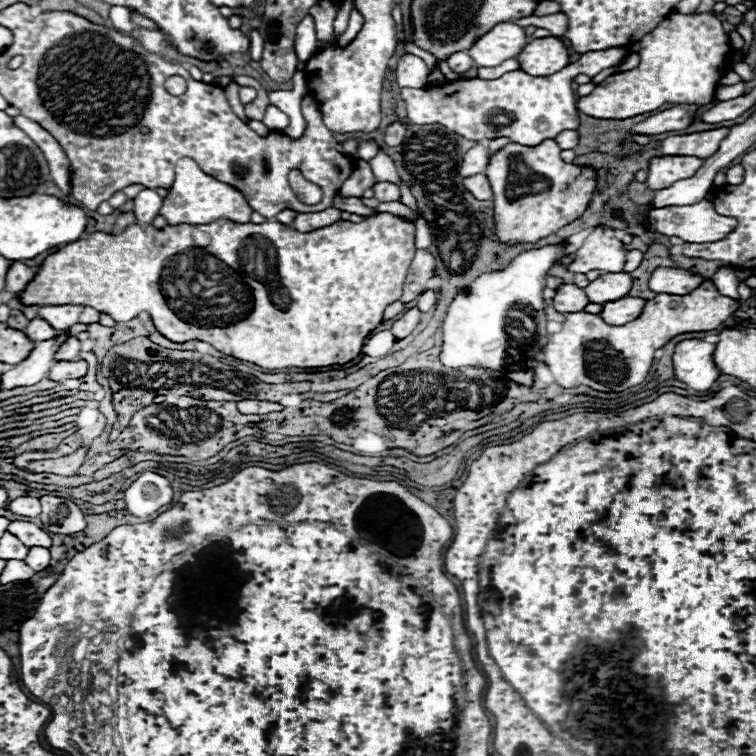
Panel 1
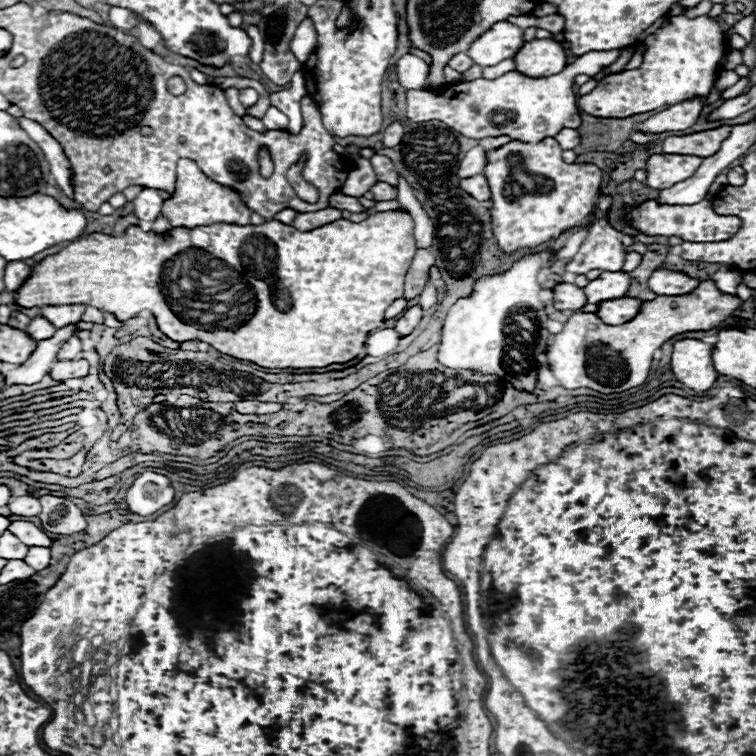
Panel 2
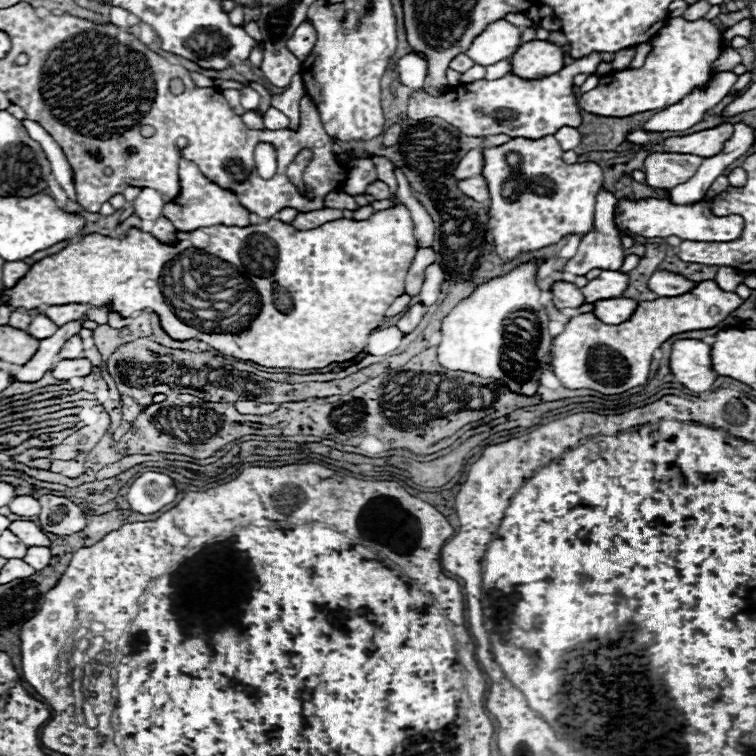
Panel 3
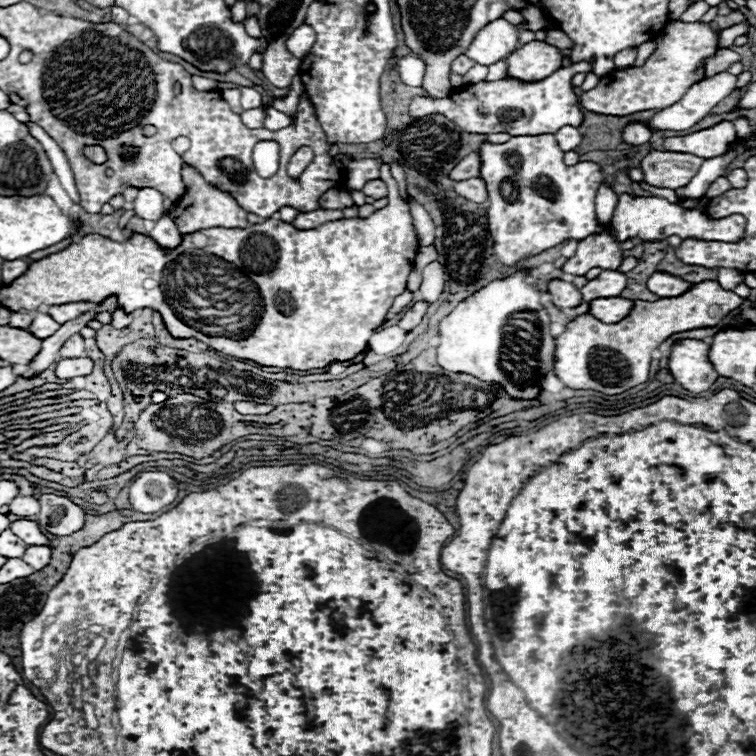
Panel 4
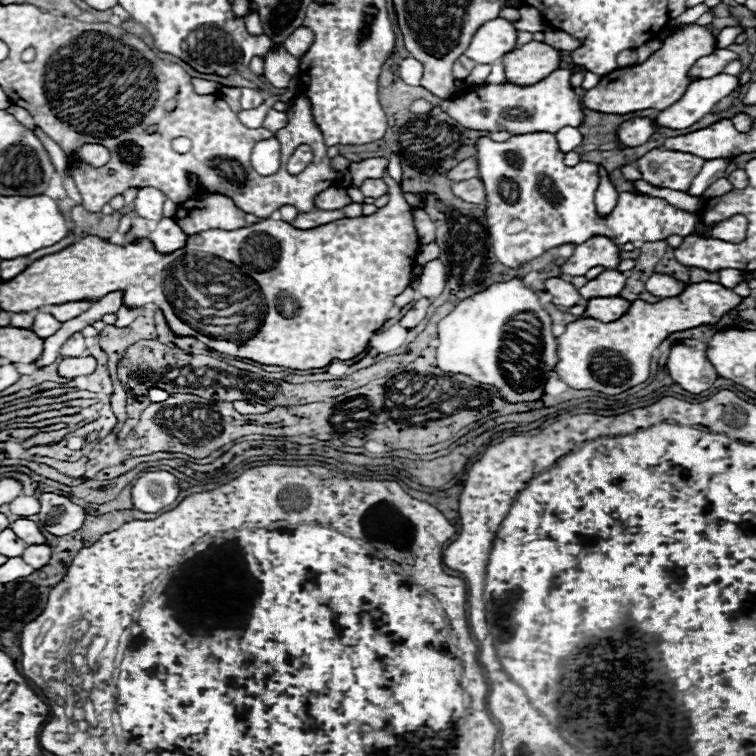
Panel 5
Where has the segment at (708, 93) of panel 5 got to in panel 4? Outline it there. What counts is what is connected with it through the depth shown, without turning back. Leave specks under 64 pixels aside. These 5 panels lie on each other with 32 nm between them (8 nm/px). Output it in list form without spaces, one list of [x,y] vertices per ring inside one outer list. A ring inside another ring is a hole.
[[[720,72],[700,84],[694,84],[682,100],[660,110],[650,118],[652,130],[686,130],[700,122],[724,96],[736,88],[736,76]]]

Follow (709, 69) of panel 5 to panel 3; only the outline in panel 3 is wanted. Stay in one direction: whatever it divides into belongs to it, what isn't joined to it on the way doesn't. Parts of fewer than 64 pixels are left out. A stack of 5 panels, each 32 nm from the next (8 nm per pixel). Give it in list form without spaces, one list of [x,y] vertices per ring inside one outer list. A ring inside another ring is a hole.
[[[724,48],[724,52],[720,54],[720,60],[716,60],[716,64],[714,64],[714,72],[732,70],[740,62],[742,62],[742,56],[734,48]]]

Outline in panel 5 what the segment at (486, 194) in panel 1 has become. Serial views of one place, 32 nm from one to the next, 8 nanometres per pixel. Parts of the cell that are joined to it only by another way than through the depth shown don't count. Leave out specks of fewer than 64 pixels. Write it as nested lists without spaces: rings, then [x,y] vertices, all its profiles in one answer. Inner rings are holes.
[[[480,178],[454,182],[452,192],[456,192],[456,196],[460,196],[462,200],[468,200],[468,202],[474,202],[474,204],[482,204],[486,200],[486,188],[484,188]]]

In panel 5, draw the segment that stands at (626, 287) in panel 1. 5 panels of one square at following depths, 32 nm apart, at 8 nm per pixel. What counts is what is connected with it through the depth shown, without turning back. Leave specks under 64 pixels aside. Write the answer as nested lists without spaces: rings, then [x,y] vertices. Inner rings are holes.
[[[604,270],[598,278],[588,280],[588,284],[582,286],[578,292],[580,292],[580,296],[584,300],[590,300],[590,298],[612,298],[612,296],[618,296],[624,286],[626,286],[626,276],[622,272]]]

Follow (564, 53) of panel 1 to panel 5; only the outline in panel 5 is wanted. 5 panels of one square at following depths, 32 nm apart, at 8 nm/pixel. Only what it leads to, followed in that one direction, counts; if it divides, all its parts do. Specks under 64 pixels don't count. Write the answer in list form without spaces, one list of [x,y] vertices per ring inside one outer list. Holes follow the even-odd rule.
[[[528,42],[502,58],[506,80],[528,86],[546,78],[560,66],[560,52],[544,42]]]

